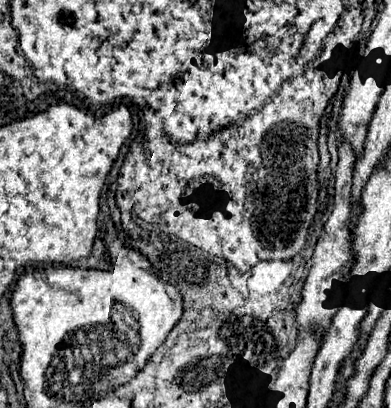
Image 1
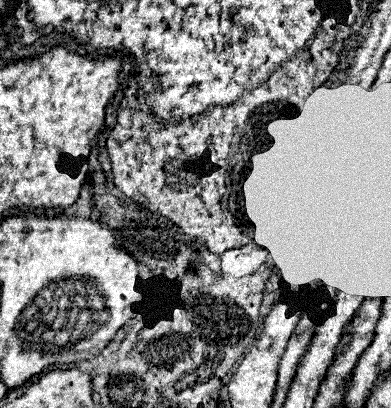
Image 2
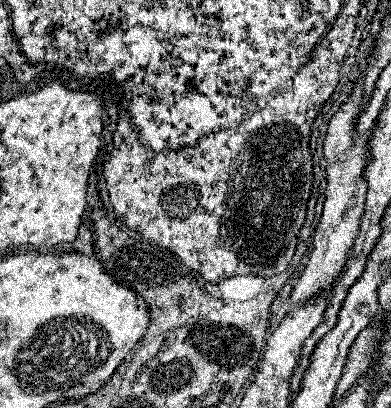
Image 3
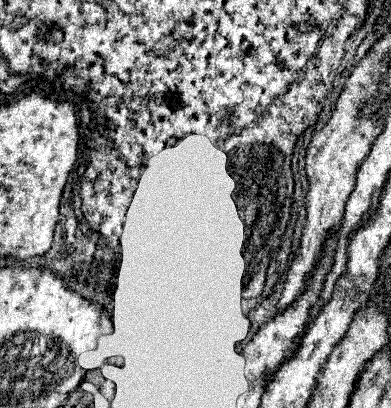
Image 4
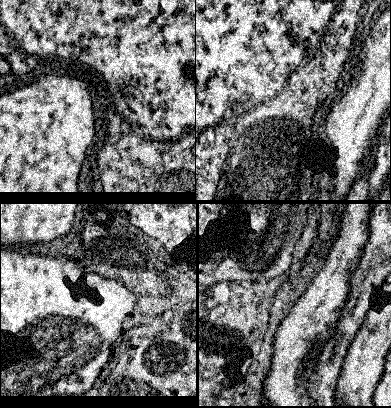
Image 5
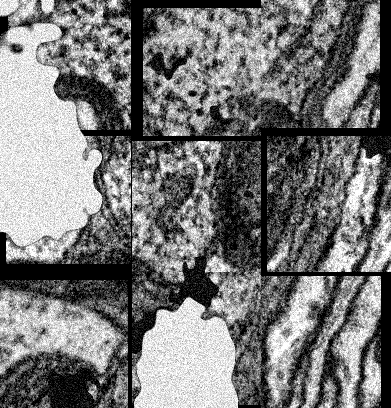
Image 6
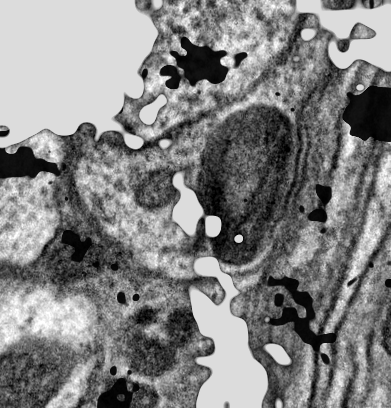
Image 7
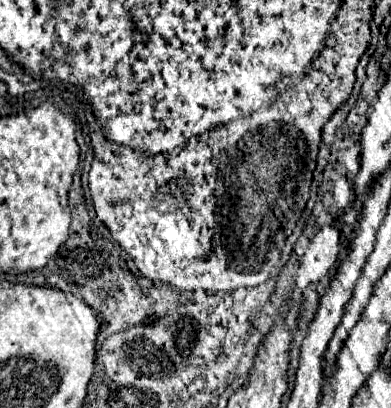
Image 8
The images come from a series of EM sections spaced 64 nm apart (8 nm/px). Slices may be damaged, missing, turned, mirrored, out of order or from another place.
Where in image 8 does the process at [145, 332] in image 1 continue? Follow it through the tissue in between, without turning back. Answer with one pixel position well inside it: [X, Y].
[23, 357]

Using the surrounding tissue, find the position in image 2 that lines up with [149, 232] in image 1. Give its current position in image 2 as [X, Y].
[130, 205]

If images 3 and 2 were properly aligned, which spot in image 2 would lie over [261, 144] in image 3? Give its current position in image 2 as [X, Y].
[262, 119]

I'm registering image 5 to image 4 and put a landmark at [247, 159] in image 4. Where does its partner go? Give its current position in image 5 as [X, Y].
[266, 134]

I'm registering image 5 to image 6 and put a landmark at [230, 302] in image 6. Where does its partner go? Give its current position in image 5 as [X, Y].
[235, 313]

